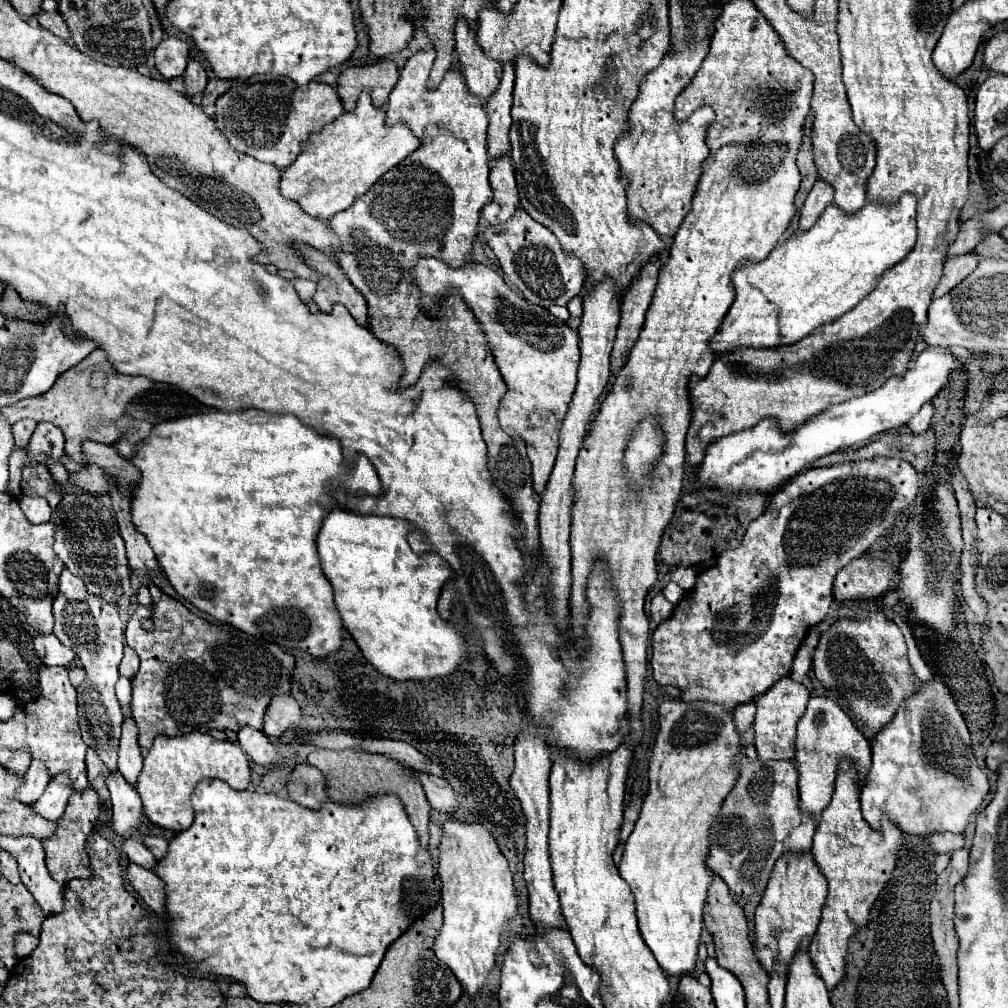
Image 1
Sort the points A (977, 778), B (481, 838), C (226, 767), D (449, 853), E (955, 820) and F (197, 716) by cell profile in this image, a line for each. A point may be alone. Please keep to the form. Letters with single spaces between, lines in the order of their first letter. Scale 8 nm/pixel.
A E
B D
C
F

